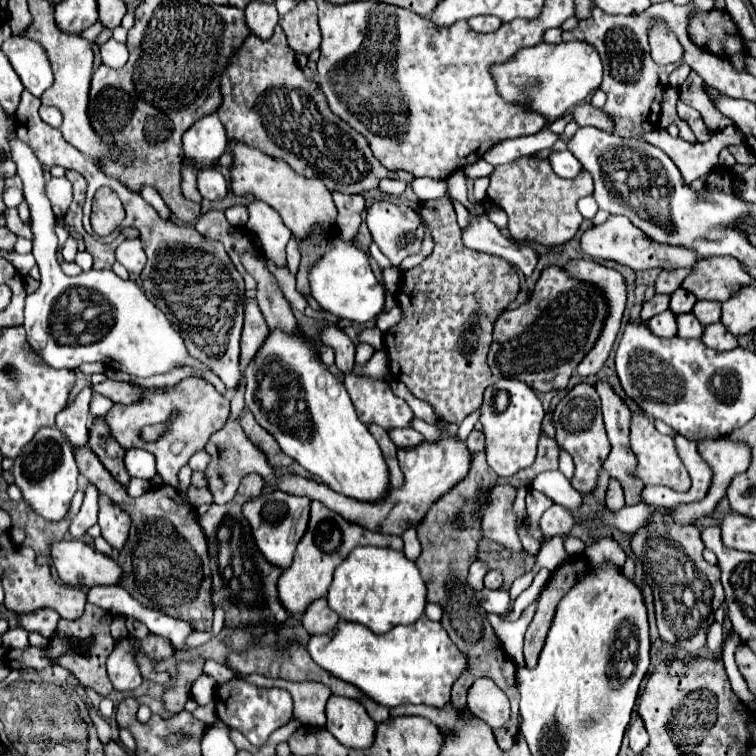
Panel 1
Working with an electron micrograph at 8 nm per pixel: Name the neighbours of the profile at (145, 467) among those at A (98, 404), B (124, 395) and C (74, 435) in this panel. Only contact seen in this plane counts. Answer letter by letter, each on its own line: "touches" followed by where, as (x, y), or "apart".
A: apart
B: apart
C: apart

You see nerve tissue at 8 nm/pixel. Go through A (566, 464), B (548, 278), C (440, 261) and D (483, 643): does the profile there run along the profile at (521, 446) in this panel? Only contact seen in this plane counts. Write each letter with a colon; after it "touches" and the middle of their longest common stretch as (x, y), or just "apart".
A: apart
B: touches (518, 379)
C: touches (484, 391)
D: touches (519, 470)

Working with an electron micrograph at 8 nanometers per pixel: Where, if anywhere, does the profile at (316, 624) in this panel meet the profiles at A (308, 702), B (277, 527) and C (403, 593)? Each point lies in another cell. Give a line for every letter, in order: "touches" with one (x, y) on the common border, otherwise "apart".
A: apart
B: apart
C: touches (331, 608)

